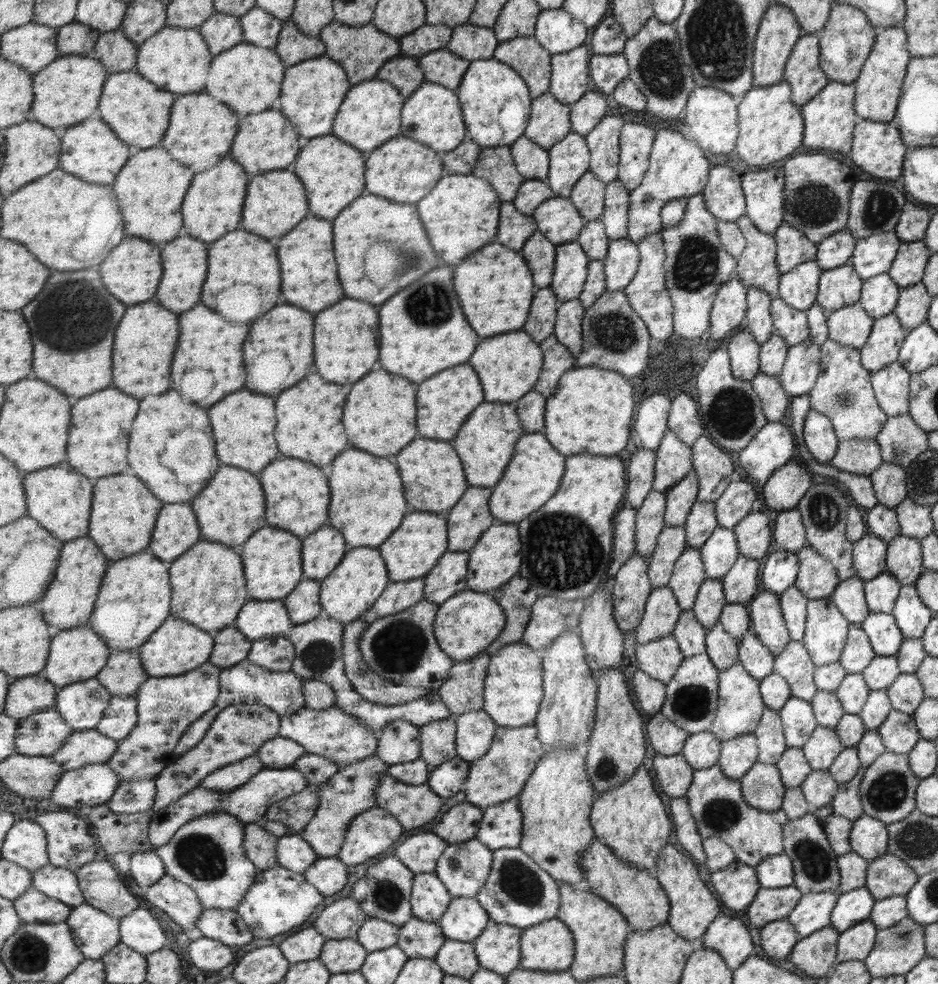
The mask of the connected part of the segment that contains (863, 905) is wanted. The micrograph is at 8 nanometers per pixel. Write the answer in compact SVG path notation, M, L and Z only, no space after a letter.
M864 887L841 894L833 906L829 926L841 933L871 914L875 901Z

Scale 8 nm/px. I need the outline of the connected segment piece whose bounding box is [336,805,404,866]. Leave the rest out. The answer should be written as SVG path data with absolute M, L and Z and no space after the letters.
M374 806L354 818L345 844L336 857L346 866L363 864L387 852L401 838L403 827L388 810Z

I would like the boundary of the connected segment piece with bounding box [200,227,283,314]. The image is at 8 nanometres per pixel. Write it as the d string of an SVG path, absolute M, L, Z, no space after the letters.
M242 227L231 234L224 234L224 236L225 238L221 238L221 242L215 242L207 250L207 278L203 283L200 301L213 309L215 297L219 292L223 292L225 288L229 288L233 284L247 282L247 284L255 284L257 288L261 288L263 314L269 312L271 308L275 308L279 304L279 300L283 300L281 298L281 264L279 264L275 246L261 236L243 230Z

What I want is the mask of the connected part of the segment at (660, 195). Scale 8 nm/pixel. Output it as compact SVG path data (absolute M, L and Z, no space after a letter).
M658 130L650 156L650 167L641 186L630 191L630 223L628 237L638 241L661 232L661 210L673 198L691 198L703 193L710 179L711 164L695 140L687 140L681 130Z

